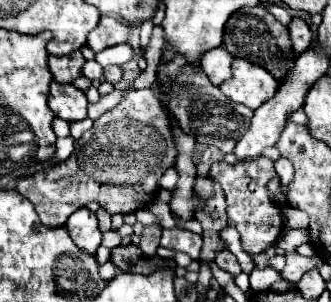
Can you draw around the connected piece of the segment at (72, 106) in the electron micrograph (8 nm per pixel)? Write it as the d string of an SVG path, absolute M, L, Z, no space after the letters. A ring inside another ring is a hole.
M51 83L49 89L49 101L47 105L51 107L51 111L65 119L65 121L79 121L87 117L87 97L83 95L81 89L73 87L73 85L61 85L61 83Z

